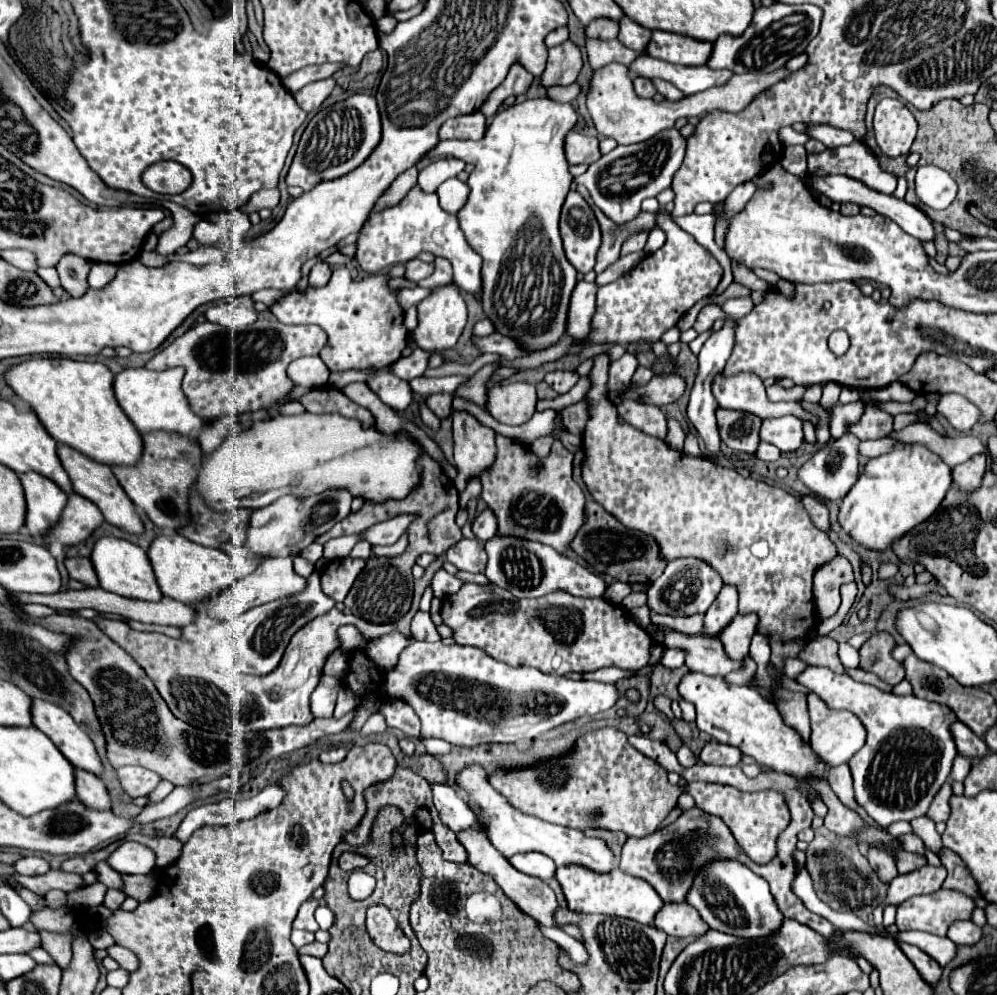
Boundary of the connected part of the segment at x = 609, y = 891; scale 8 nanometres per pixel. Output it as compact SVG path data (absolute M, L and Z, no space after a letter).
M569 864L569 866L559 866L555 872L555 878L563 890L567 906L573 912L623 916L641 924L651 924L657 910L663 906L663 900L659 898L659 894L645 880L629 876L621 872L619 868L613 872L597 874L597 872L589 872L589 868L581 868L579 864Z

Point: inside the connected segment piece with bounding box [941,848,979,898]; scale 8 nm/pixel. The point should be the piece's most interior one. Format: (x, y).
(959, 878)

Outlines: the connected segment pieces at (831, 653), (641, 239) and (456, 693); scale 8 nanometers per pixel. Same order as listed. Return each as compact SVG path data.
M817 636L815 640L809 640L807 648L799 654L799 658L803 662L807 662L809 666L823 666L823 668L829 668L829 670L841 674L841 672L845 672L845 668L839 660L837 648L839 648L839 644L833 638Z
M639 234L639 236L635 236L635 238L631 236L629 242L623 244L623 248L621 248L621 256L627 256L627 254L631 254L631 252L639 252L639 250L643 250L645 242L647 242L647 234Z
M417 642L405 648L393 672L381 674L377 666L357 650L349 656L351 672L343 680L353 692L367 694L377 686L391 698L405 698L421 718L425 738L441 738L453 746L473 748L487 742L515 744L535 740L561 724L581 716L595 716L613 708L619 700L615 684L557 678L537 668L513 668L473 646L445 646L443 642Z

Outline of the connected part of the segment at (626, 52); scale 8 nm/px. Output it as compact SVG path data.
M585 36L585 48L587 48L589 64L593 70L597 70L605 64L611 64L611 62L629 66L639 56L631 48L625 48L619 40L593 40L593 38Z

